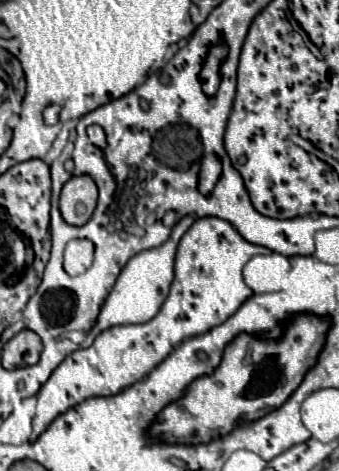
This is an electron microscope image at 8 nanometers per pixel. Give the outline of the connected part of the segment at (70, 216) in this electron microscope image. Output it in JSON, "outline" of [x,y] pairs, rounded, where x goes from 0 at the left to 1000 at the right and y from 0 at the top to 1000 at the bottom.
{"outline":[[[215,374],[180,403],[174,446],[198,476],[245,480],[286,437],[286,395],[263,374]]]}

